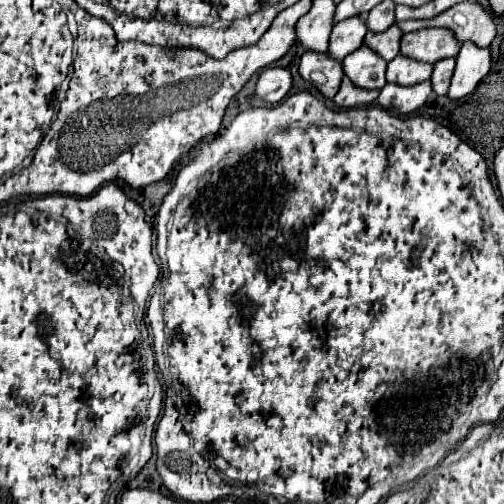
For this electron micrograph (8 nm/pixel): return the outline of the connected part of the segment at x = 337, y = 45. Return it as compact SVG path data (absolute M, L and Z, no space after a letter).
M362 16L340 20L338 24L334 24L334 30L330 34L328 54L336 60L344 60L350 52L362 46L366 32L368 32L368 26Z

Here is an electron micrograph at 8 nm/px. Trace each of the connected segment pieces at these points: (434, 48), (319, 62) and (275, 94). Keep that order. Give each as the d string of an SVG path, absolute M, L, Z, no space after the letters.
M424 28L418 32L410 32L402 36L400 54L422 60L422 62L438 62L448 56L456 56L462 42L448 28Z
M312 50L302 54L298 70L300 70L302 78L308 80L326 98L336 96L342 76L344 76L344 68L340 62L332 60L326 52L312 52Z
M266 68L256 84L256 94L266 102L280 102L292 86L292 76L286 68Z

